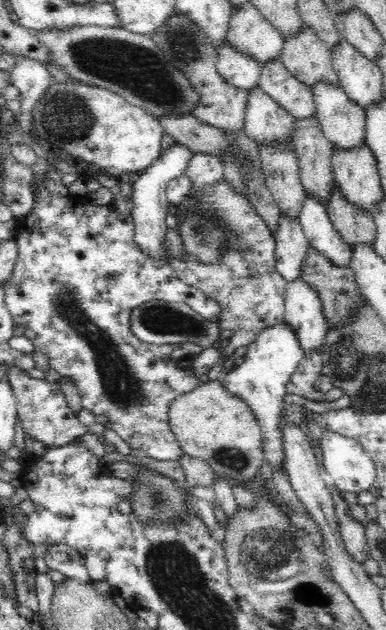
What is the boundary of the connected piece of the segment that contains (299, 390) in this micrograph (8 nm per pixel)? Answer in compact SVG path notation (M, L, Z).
M321 349L304 353L297 369L291 375L286 391L293 395L303 396L307 400L327 402L322 399L324 393L313 387L313 383L321 377L323 364Z

